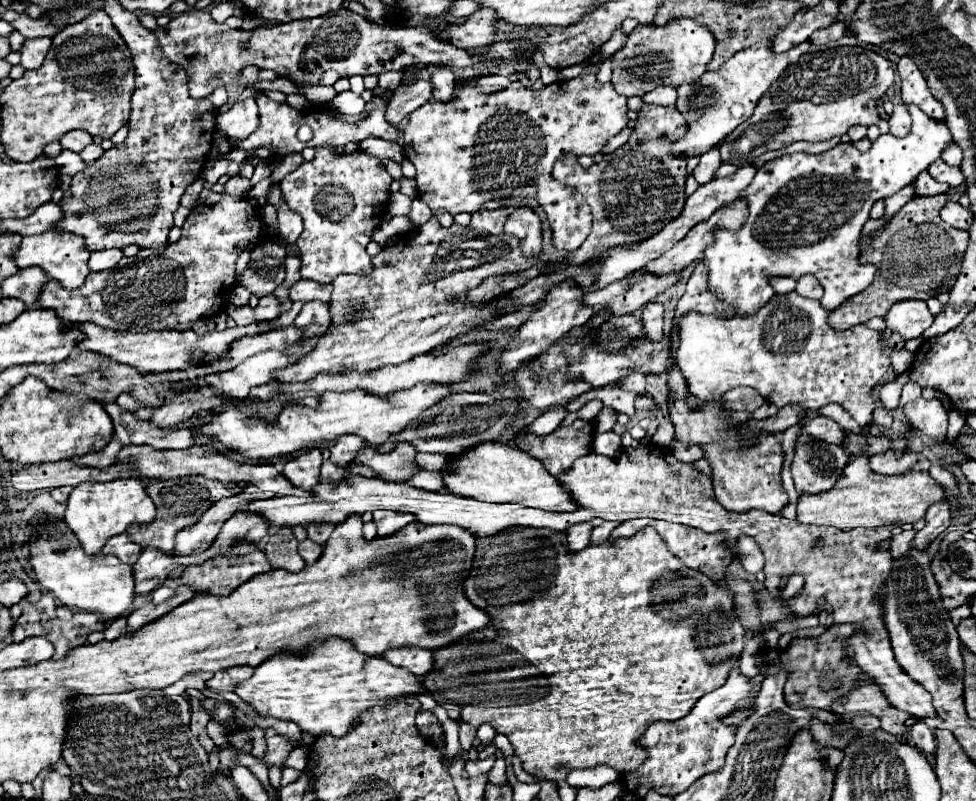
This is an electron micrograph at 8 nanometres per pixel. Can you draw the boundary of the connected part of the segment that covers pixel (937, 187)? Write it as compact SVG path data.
M928 171L918 175L918 179L914 181L914 187L916 187L916 195L938 195L938 193L946 193L950 189L950 185L934 181Z

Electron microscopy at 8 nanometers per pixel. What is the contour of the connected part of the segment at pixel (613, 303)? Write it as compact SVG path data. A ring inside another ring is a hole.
M630 273L604 289L588 291L586 293L586 305L598 313L602 307L608 307L616 315L624 313L634 313L642 305L650 303L656 299L660 293L664 293L668 287L678 283L678 273L664 273L664 275L652 275L652 273L642 273L634 281L636 273ZM628 287L628 289L626 289Z

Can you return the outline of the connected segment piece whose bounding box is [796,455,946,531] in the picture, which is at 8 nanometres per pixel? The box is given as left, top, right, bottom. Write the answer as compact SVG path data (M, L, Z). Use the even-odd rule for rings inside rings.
M856 455L846 463L842 475L830 491L814 495L800 493L796 521L802 525L826 525L838 531L852 531L858 527L874 529L896 521L914 523L924 517L930 503L940 501L942 497L946 497L944 489L928 475L928 471L908 471L896 477L888 477L870 469L868 455Z

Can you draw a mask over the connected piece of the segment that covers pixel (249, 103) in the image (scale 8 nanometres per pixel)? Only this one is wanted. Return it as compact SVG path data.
M252 85L244 87L238 101L226 113L218 113L216 131L224 133L228 137L244 139L254 129L258 129L258 105L256 105L258 93L260 91Z

